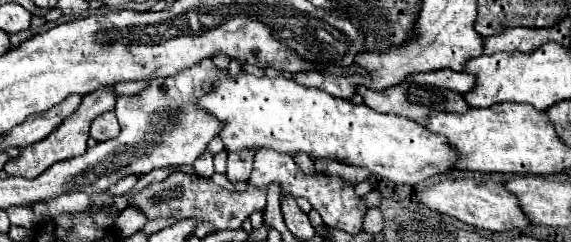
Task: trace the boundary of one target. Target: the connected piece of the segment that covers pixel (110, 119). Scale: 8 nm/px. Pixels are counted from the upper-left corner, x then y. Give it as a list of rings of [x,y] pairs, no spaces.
[[[106,112],[102,116],[98,116],[94,122],[92,122],[92,128],[90,128],[90,136],[96,140],[96,142],[106,142],[110,138],[116,138],[120,134],[120,124],[118,124],[118,118],[114,112]]]

